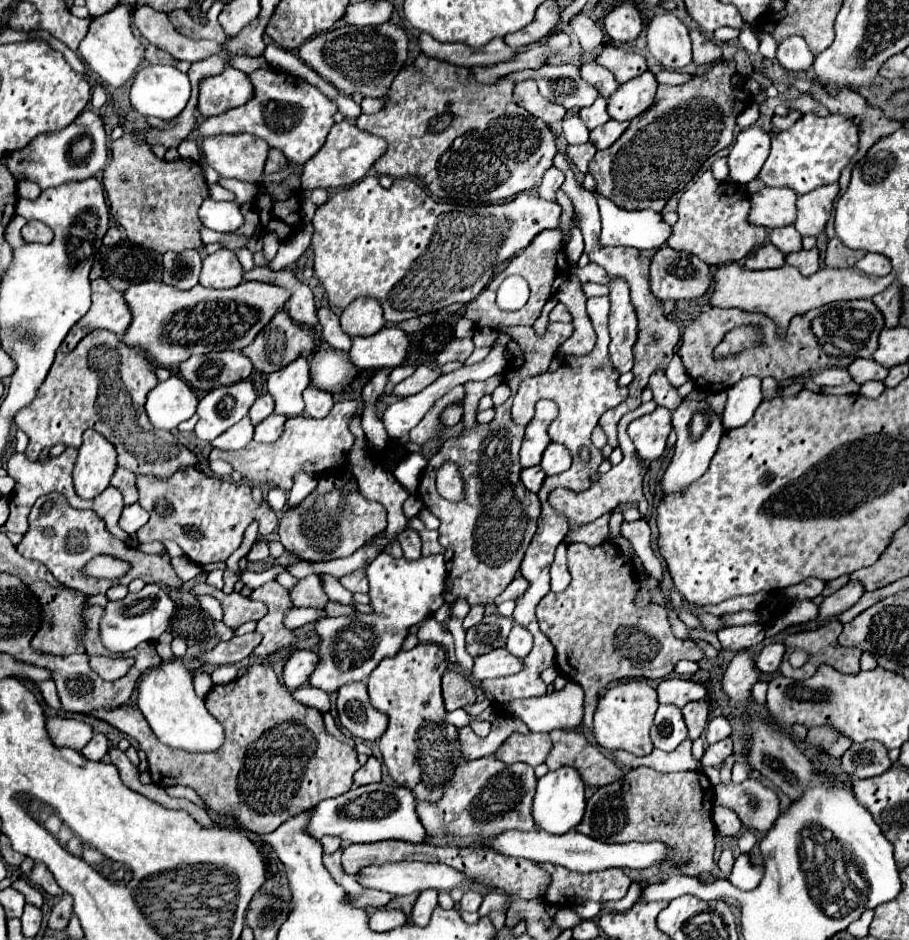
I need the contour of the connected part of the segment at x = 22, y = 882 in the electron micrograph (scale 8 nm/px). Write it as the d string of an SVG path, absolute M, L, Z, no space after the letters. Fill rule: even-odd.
M18 879L18 881L12 881L12 887L18 889L24 897L26 897L26 903L34 905L34 907L42 907L42 893L30 885L26 879Z

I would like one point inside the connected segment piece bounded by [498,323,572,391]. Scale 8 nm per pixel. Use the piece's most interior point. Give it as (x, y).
(537, 350)

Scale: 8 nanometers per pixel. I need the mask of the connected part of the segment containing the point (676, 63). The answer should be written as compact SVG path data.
M670 11L654 15L646 25L648 51L666 69L682 69L692 63L688 27Z

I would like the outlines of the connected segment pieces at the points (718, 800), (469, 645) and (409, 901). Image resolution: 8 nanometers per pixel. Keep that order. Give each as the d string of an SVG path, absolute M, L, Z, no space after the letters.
M746 779L740 785L736 785L736 783L716 785L714 787L714 805L732 809L740 817L740 821L744 823L744 827L754 829L754 831L768 831L774 825L774 821L778 819L778 815L780 815L778 795L772 789L764 787L762 783L758 783L754 779Z
M498 613L486 615L478 625L466 631L466 651L472 657L478 657L498 647L504 647L512 627L514 627L514 621L508 617L502 617Z
M414 892L409 895L397 897L393 901L389 902L388 905L385 905L384 908L385 909L396 909L396 908L402 909L402 911L406 913L406 916L410 918L412 907L415 901L417 900L418 896L419 896L419 893Z

